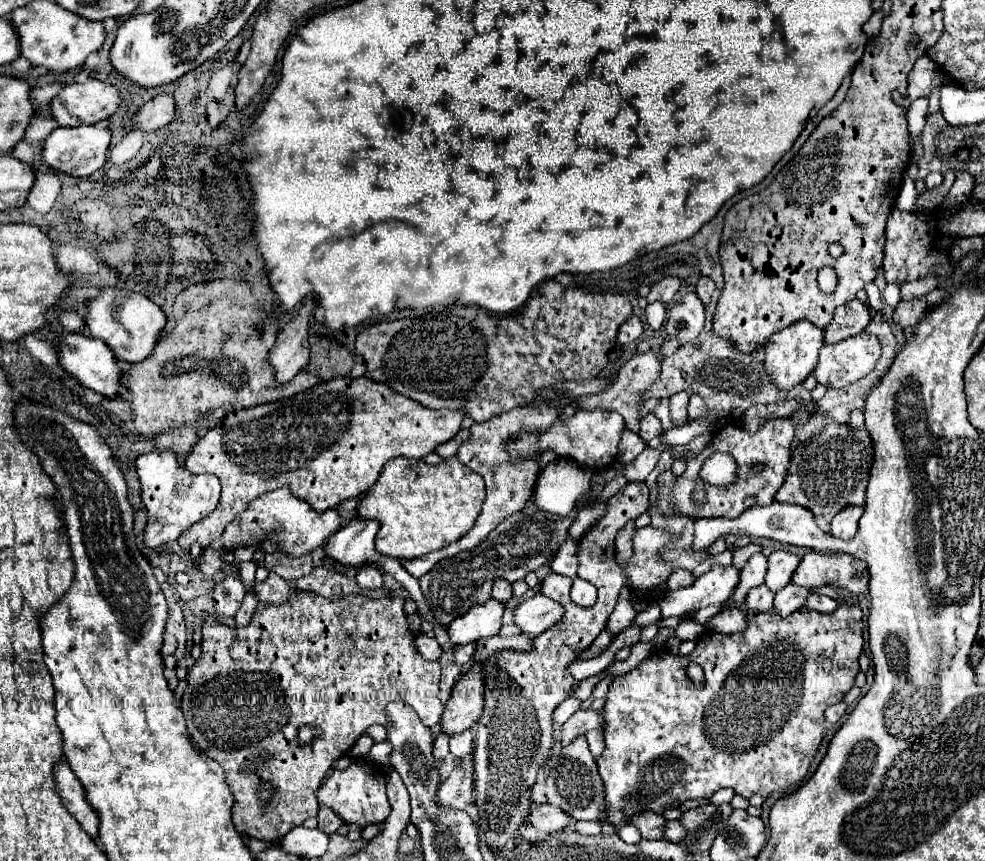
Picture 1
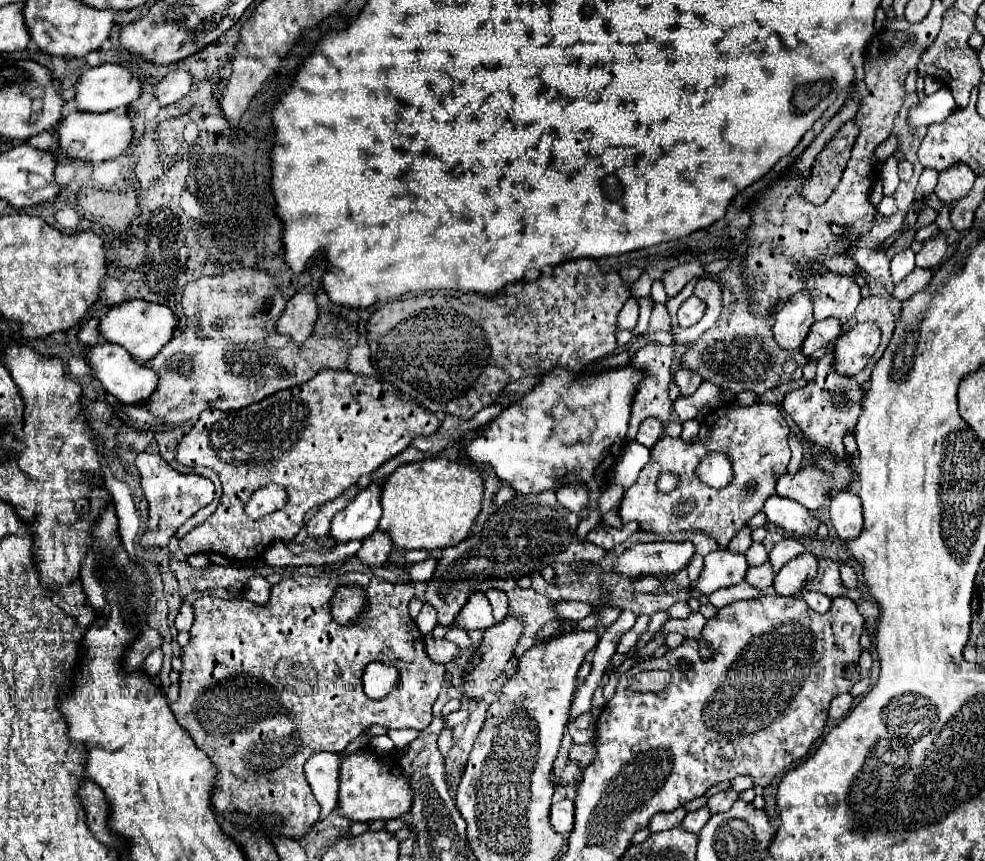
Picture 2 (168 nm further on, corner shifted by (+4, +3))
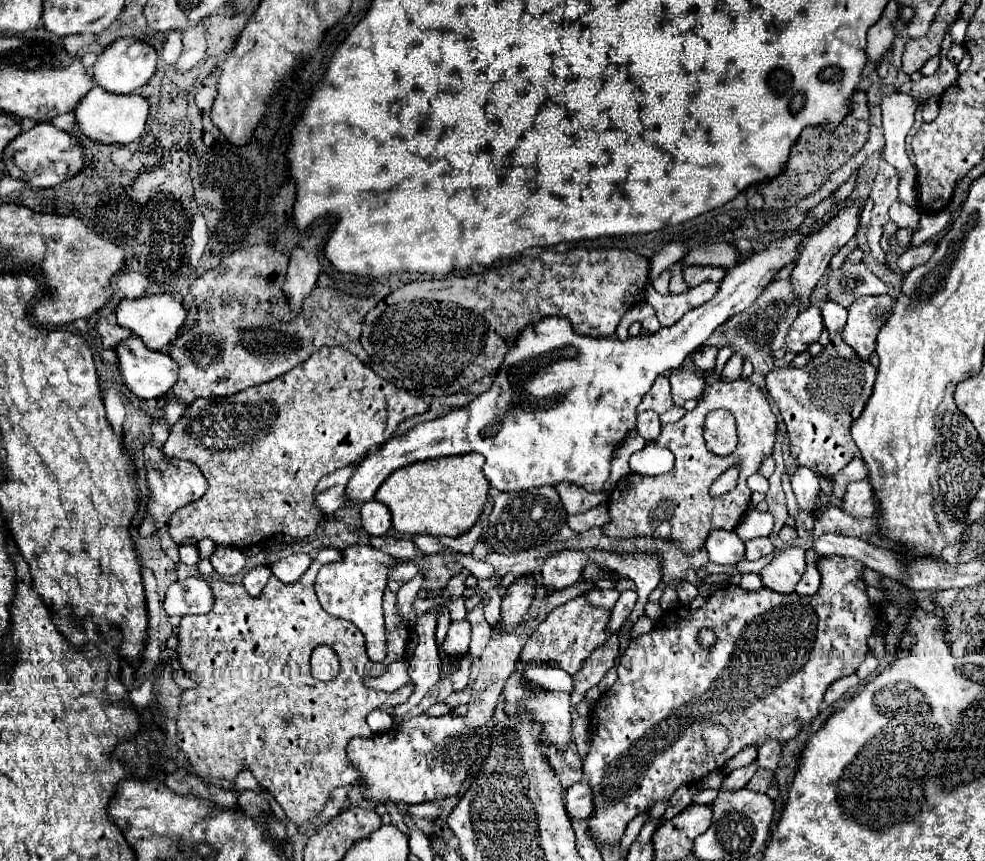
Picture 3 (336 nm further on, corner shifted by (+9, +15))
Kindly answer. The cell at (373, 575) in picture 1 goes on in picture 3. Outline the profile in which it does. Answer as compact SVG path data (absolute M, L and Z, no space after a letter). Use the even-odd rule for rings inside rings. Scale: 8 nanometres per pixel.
M370 499L368 503L364 503L360 507L360 513L362 513L362 527L366 529L368 535L386 535L388 529L392 527L392 521L390 521L390 509L380 503L380 501L374 501Z

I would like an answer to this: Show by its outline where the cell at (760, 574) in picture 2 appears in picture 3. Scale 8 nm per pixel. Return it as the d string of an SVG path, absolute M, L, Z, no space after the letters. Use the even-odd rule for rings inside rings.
M756 537L752 541L746 541L746 559L748 561L756 561L772 551L774 551L774 545L772 545L770 537Z

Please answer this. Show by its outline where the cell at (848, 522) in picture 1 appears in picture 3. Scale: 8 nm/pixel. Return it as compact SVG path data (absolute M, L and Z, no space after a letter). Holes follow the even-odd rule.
M858 481L850 483L846 493L844 493L844 507L842 511L854 515L854 517L872 517L876 511L876 497L872 493L872 483L870 481Z

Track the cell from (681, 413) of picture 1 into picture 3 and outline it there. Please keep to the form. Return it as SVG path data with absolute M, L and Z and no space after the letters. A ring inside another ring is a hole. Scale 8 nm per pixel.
M706 345L706 347L702 347L702 349L698 349L696 353L694 353L694 365L696 365L696 369L700 369L700 371L712 371L714 369L714 365L716 365L716 355L718 355L718 347L716 345Z

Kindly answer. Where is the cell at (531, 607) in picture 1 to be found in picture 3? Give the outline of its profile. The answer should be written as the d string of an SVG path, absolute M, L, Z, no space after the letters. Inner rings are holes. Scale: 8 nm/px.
M592 589L586 593L588 595L588 601L592 605L598 605L598 607L606 607L606 609L612 609L612 605L618 601L620 593L616 589L608 589L608 591L600 591L600 589Z

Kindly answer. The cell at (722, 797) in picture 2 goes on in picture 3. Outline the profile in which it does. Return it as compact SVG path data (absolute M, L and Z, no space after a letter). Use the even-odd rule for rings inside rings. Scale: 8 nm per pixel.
M750 763L746 767L740 767L736 771L732 771L724 783L722 783L722 789L730 789L730 791L736 791L736 789L742 789L746 787L746 783L752 779L752 775L758 771L758 765L756 763Z

